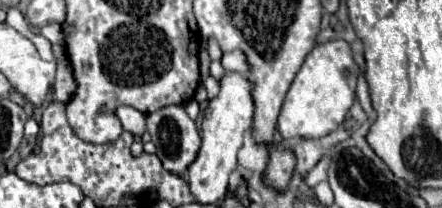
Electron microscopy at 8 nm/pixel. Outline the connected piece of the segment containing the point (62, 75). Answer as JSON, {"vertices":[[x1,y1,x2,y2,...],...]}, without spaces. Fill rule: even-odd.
{"vertices":[[53,45,53,51,55,51,55,59,57,59,57,81,53,87,53,99,55,101,69,101,73,91,77,89,77,81,73,79,71,63,65,55,65,49,59,45]]}

